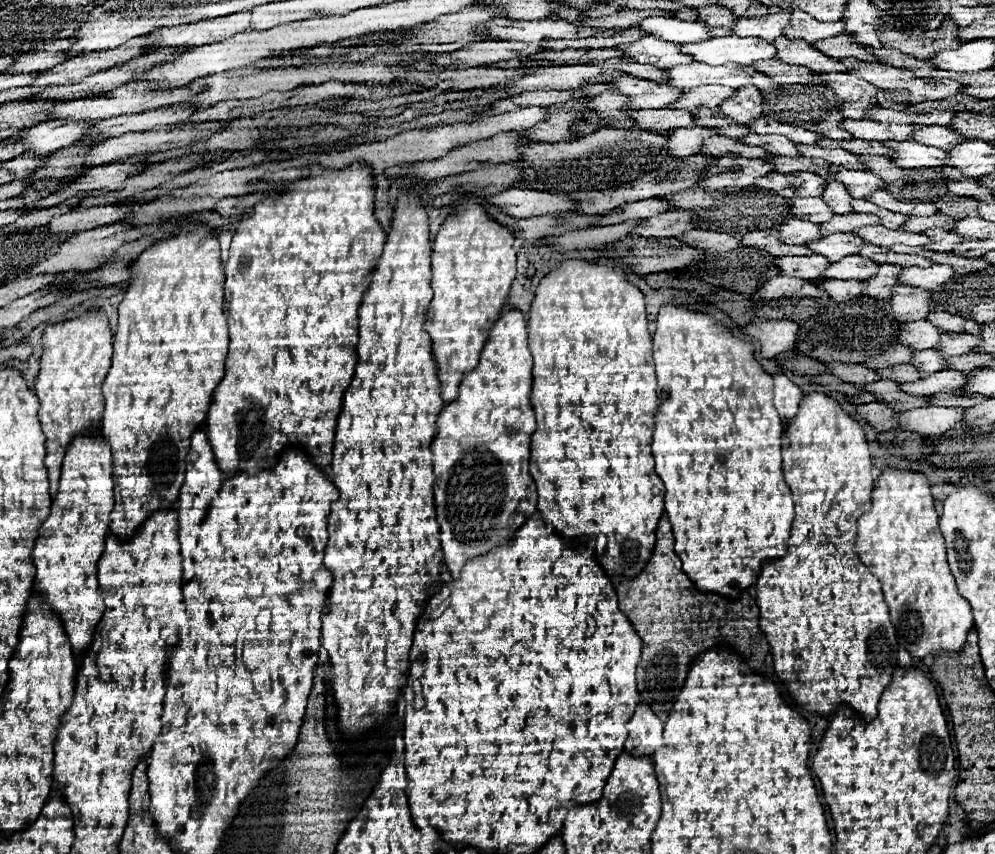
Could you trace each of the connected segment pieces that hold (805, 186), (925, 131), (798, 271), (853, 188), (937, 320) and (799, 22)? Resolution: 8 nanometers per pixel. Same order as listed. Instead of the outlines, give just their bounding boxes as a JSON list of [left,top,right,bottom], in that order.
[[755,172,827,198],[911,126,963,150],[777,256,827,280],[831,166,885,198],[925,312,979,334],[783,10,845,44]]

